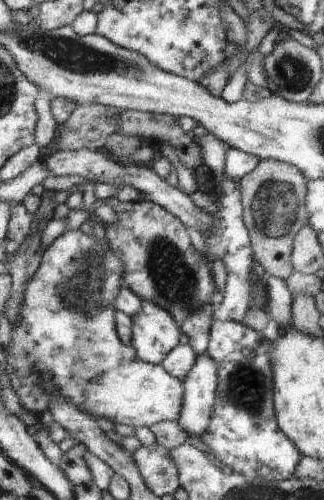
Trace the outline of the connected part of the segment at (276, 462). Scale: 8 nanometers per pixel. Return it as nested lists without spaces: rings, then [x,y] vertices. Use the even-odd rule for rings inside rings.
[[[215,320],[209,353],[220,364],[220,386],[215,416],[201,441],[221,465],[246,478],[271,481],[298,478],[296,474],[304,456],[284,432],[276,414],[276,373],[270,339],[242,322]]]

